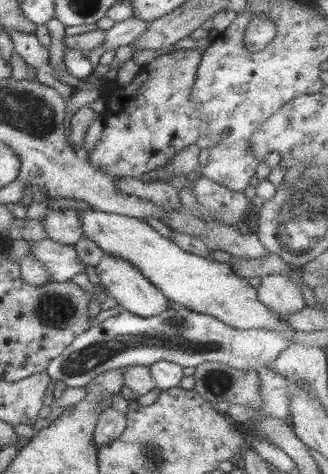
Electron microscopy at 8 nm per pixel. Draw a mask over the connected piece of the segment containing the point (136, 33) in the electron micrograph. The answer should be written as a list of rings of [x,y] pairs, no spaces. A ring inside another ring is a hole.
[[[135,16],[127,18],[118,23],[114,23],[108,30],[105,31],[105,37],[99,47],[83,51],[83,56],[95,67],[99,56],[107,50],[117,48],[117,46],[133,46],[133,41],[141,36],[143,30],[147,29],[147,22],[139,20]]]

